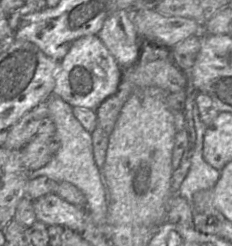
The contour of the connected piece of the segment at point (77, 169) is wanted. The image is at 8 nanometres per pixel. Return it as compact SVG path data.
M51 95L47 100L48 118L55 124L54 138L59 143L59 148L53 158L43 167L30 172L29 179L40 176L50 177L58 182L66 181L76 186L86 198L86 209L95 225L107 224L106 221L106 189L104 167L100 174L93 156L91 133L85 130L73 114L73 107L62 98Z

